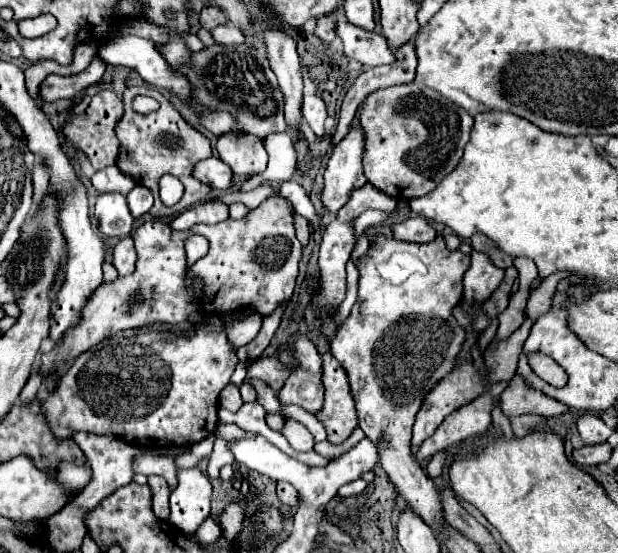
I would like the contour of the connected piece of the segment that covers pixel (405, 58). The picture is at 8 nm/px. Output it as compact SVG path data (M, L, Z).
M409 41L407 45L397 49L395 63L372 68L363 67L361 75L355 79L355 83L349 87L349 91L343 99L337 129L331 135L331 145L335 147L349 133L355 111L365 101L369 91L377 91L387 85L411 83L415 77L415 67L417 67L417 57L413 51L413 41Z

